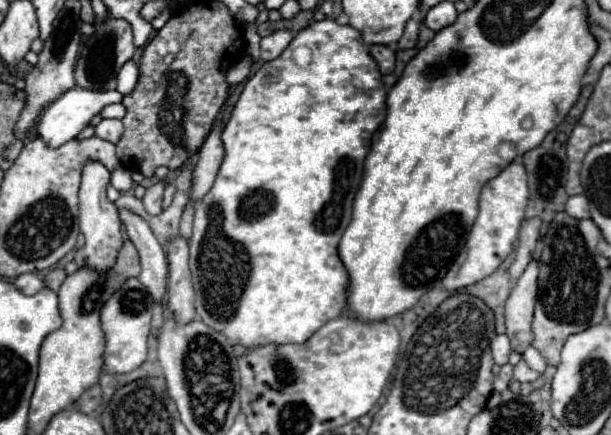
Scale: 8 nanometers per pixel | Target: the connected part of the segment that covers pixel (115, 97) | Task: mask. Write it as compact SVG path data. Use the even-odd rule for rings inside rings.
M74 86L70 90L66 90L58 100L54 100L46 112L42 114L40 118L40 124L38 124L38 136L52 148L58 148L62 146L64 142L76 138L82 128L86 128L90 124L90 120L102 112L104 106L108 104L114 104L114 102L122 102L122 94L118 90L106 90L106 92L98 92L98 90L88 90L88 88L80 88L80 86Z

